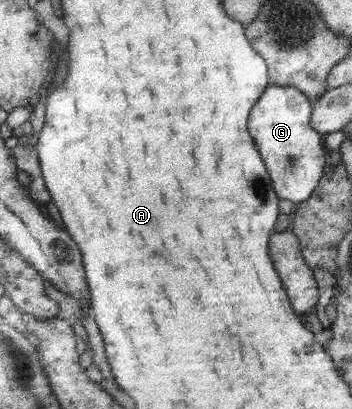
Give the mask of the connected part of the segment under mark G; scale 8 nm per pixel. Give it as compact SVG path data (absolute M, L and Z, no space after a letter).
M268 85L261 94L257 107L253 107L253 119L248 119L248 131L253 131L253 143L261 147L261 159L265 159L272 187L281 199L301 203L312 195L325 167L325 153L321 135L309 123L312 104L297 88Z

